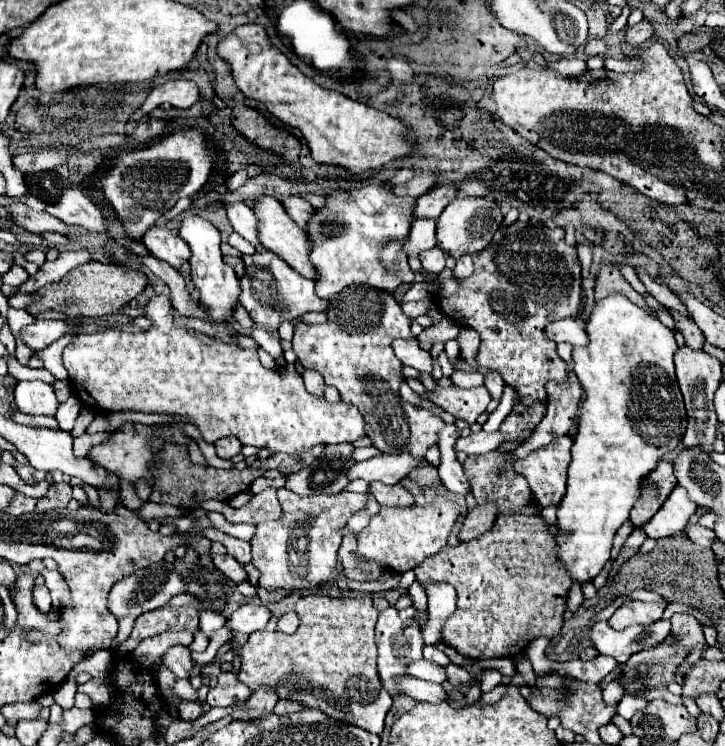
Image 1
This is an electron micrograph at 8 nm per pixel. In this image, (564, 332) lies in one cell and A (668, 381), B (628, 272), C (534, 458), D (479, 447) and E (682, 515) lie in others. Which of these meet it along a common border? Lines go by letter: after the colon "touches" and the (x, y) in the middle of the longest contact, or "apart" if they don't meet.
A: touches (586, 335)
B: apart
C: apart
D: apart
E: apart

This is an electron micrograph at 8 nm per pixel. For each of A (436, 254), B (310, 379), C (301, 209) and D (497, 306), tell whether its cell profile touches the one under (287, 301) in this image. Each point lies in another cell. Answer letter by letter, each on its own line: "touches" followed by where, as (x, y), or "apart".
A: apart
B: apart
C: apart
D: apart

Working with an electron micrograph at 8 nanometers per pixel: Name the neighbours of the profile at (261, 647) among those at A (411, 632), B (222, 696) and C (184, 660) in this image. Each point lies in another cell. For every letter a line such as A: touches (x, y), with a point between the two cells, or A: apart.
A: touches (376, 658)
B: touches (244, 683)
C: apart

